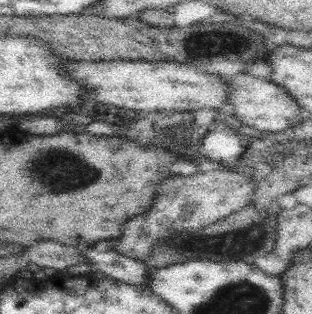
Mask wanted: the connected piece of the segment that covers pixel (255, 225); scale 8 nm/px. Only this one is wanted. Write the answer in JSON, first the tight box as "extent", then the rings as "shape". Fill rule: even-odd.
{"extent":[144,203,277,267],"shape":[[[251,203],[222,220],[217,220],[192,232],[183,230],[180,234],[172,235],[171,231],[167,238],[157,240],[157,244],[152,246],[151,255],[145,258],[144,262],[150,267],[165,267],[200,259],[213,260],[214,262],[228,262],[230,260],[236,262],[239,260],[254,264],[256,258],[264,258],[273,252],[277,237],[277,215],[258,210]]]}

